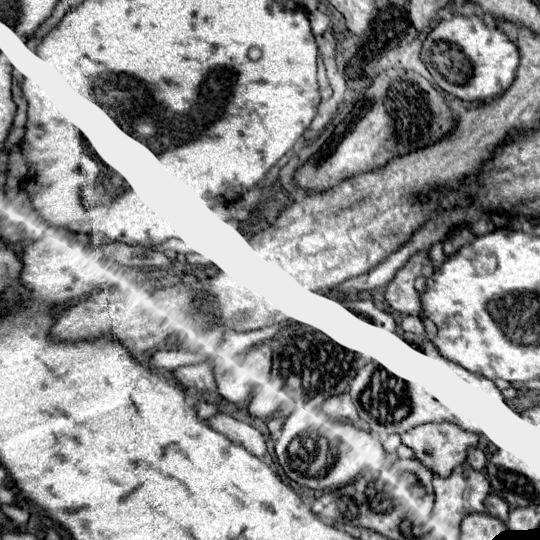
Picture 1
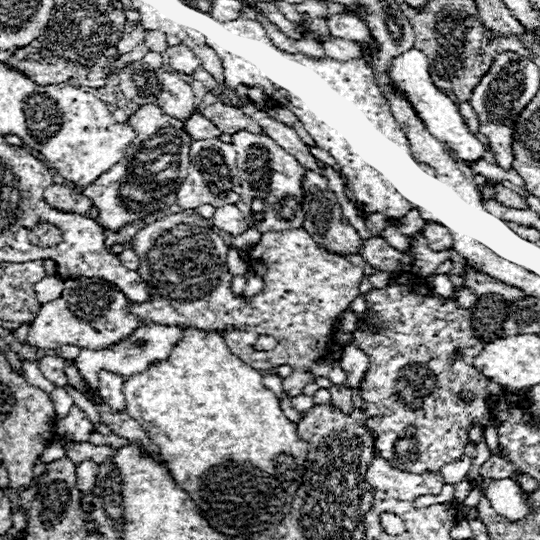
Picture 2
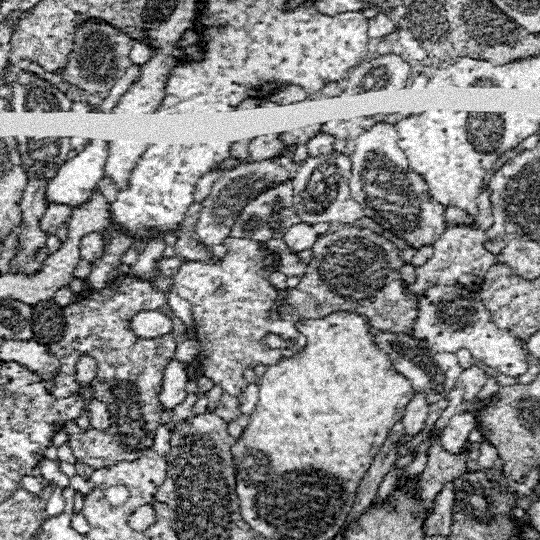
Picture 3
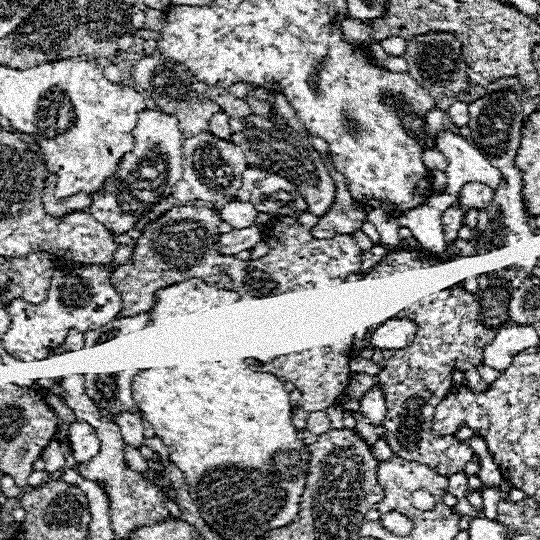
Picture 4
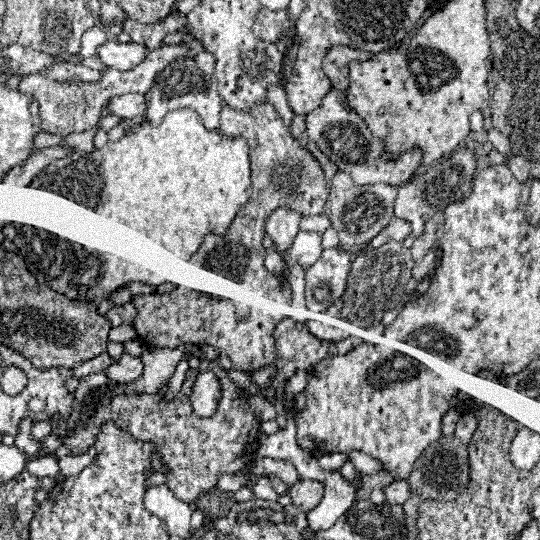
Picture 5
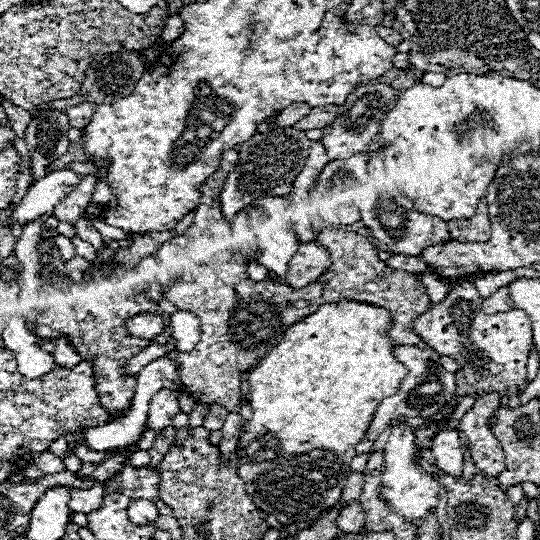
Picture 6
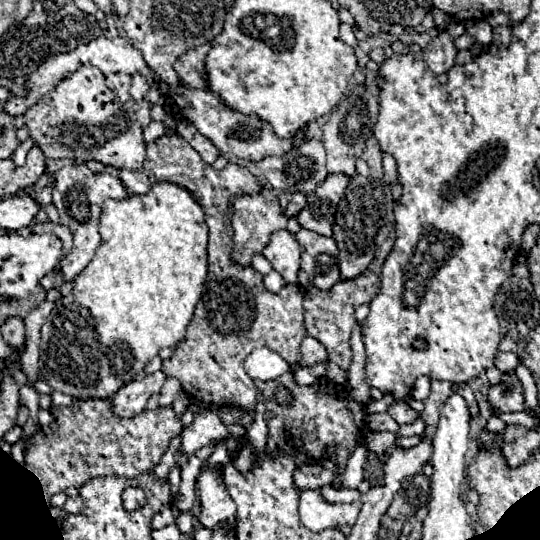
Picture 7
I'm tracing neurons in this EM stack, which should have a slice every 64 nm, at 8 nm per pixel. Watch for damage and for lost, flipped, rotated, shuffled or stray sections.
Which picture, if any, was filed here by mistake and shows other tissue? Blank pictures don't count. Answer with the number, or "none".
1

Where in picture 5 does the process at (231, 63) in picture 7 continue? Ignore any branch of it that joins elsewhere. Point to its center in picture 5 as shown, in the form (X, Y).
(419, 97)

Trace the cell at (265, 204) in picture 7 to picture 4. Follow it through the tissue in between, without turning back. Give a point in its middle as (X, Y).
(232, 242)

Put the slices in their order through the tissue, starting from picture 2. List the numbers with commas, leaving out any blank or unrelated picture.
2, 3, 4, 5, 6, 7

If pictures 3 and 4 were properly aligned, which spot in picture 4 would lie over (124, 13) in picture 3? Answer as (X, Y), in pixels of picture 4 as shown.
(412, 9)

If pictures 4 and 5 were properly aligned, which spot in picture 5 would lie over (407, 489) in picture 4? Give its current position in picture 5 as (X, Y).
(47, 395)

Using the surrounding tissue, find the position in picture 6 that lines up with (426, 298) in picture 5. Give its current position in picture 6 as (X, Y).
(260, 111)

